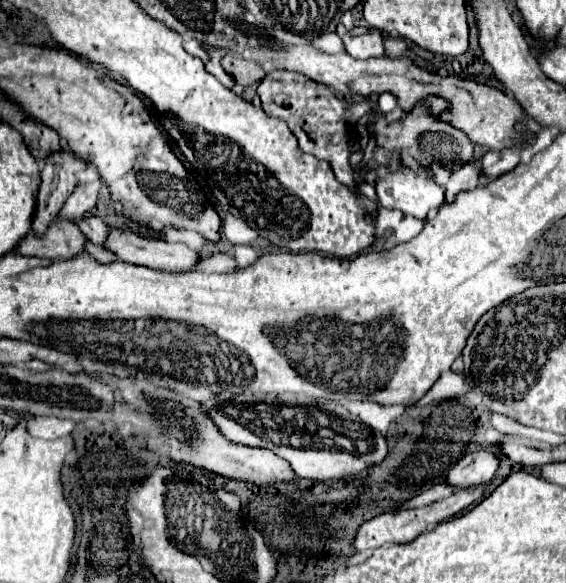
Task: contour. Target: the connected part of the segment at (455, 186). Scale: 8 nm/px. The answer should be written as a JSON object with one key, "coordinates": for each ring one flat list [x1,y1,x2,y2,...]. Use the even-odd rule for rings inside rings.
{"coordinates":[[464,163,458,171,452,173,450,181,446,183,446,201,450,203,460,191,476,189,480,183,480,167,476,163]]}

